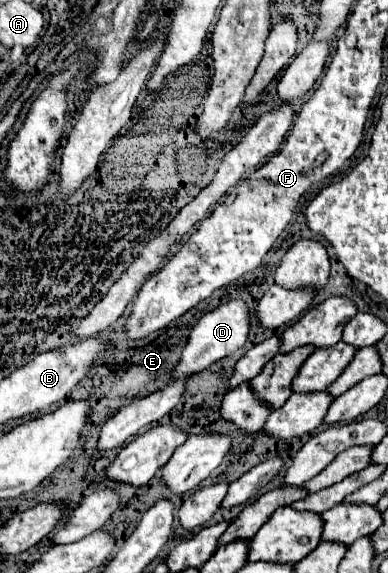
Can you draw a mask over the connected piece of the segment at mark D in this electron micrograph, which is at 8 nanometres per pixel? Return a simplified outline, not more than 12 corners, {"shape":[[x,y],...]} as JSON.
{"shape":[[243,299],[203,315],[173,377],[199,373],[245,345]]}

